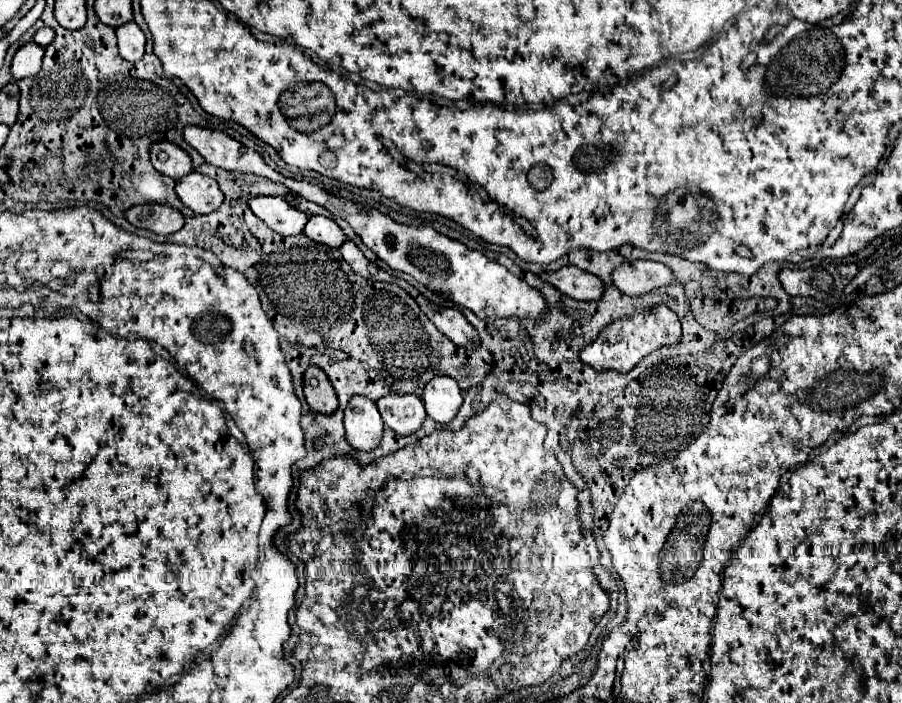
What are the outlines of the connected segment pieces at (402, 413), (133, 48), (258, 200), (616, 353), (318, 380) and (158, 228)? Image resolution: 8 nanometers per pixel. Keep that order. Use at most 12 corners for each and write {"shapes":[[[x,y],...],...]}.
{"shapes":[[[413,395],[377,401],[385,427],[403,437],[419,431],[427,417]],[[133,21],[117,29],[119,53],[137,63],[145,35]],[[253,197],[251,211],[279,235],[299,235],[307,215],[281,197]],[[669,307],[619,319],[581,351],[595,371],[629,373],[681,341]],[[319,367],[305,371],[305,401],[321,415],[337,409],[337,395]],[[167,205],[125,211],[131,225],[159,235],[177,233],[183,215]]]}

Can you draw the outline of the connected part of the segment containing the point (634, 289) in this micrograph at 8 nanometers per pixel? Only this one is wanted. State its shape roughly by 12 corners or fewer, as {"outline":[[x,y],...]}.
{"outline":[[655,261],[623,263],[615,287],[639,297],[671,285],[673,271]]}

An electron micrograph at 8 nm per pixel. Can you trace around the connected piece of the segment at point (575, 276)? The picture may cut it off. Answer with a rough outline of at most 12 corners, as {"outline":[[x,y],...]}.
{"outline":[[567,265],[541,277],[563,295],[595,301],[603,281]]}

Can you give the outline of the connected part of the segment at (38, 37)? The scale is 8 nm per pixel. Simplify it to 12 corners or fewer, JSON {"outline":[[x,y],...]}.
{"outline":[[43,27],[35,33],[33,41],[47,47],[55,39],[51,27]]}

